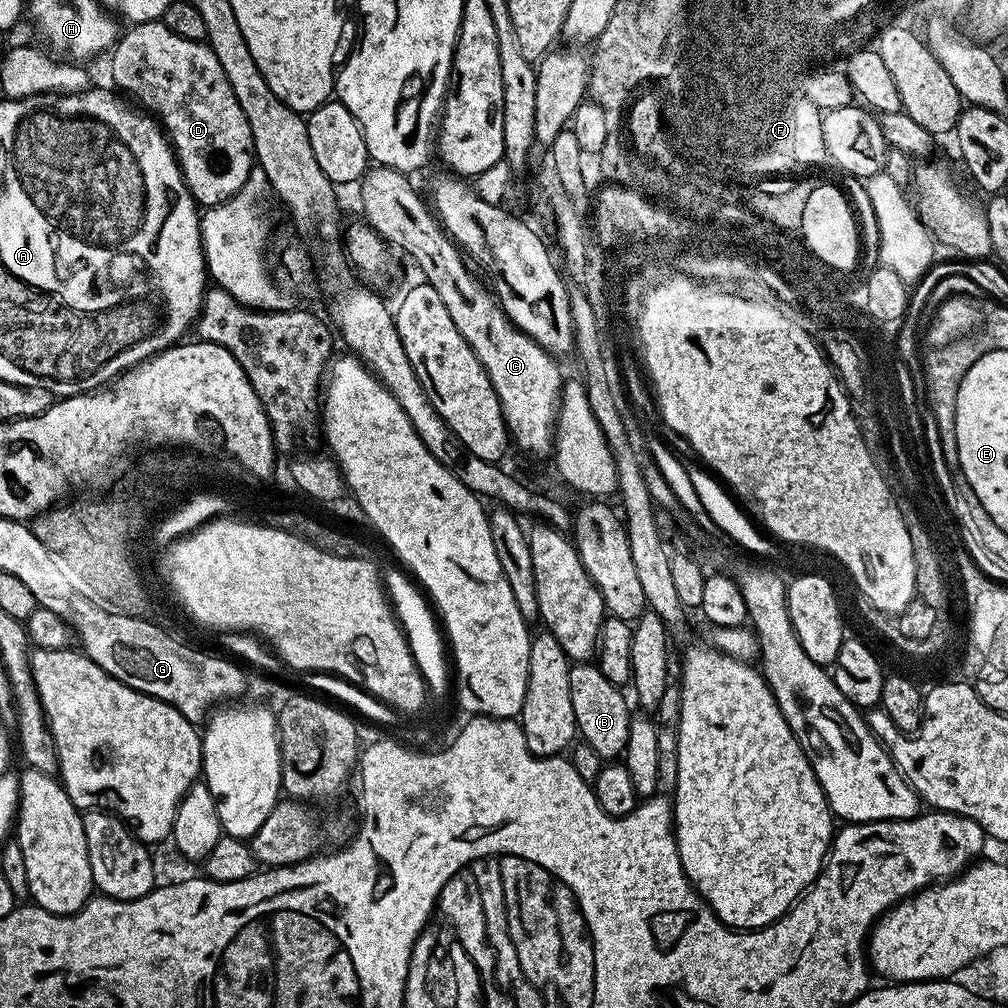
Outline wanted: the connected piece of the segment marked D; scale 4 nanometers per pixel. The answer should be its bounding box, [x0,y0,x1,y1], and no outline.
[110,20,254,208]

